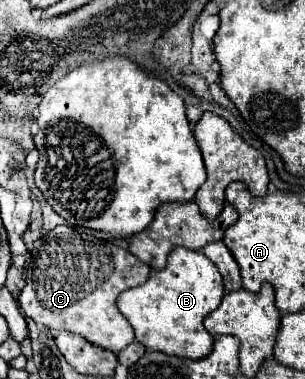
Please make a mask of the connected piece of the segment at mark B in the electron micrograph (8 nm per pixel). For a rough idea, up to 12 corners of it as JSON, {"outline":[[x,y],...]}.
{"outline":[[174,248],[118,296],[148,350],[198,360],[224,286],[202,252]]}

